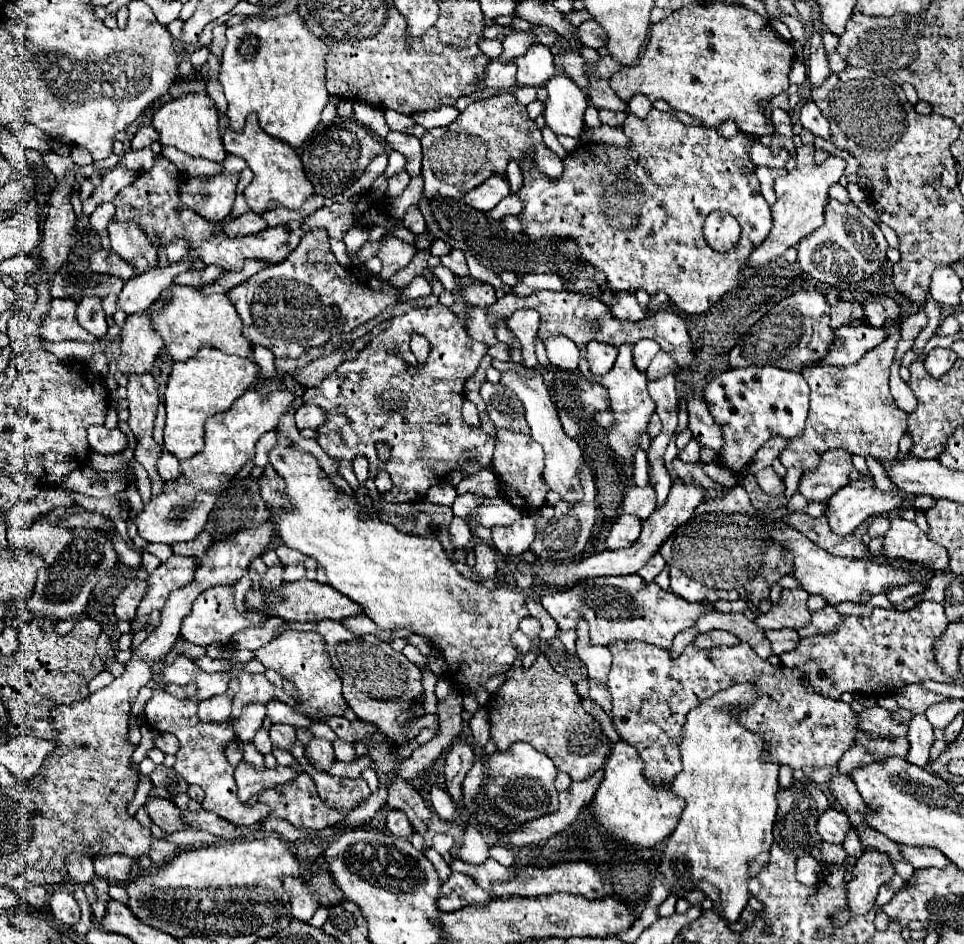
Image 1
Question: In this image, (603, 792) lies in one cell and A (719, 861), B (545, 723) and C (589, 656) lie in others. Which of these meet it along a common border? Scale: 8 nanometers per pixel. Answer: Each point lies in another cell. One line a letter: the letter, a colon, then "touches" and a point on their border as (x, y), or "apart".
A: touches (681, 812)
B: touches (607, 757)
C: apart

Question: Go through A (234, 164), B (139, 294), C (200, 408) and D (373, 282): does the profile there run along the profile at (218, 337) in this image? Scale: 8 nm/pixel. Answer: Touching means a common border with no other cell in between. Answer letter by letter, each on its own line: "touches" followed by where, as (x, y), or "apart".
A: apart
B: touches (165, 288)
C: touches (217, 349)
D: touches (240, 318)

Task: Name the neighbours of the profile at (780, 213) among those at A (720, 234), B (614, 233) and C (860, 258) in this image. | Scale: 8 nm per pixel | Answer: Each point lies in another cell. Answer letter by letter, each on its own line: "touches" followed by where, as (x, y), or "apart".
A: apart
B: touches (764, 239)
C: touches (818, 227)

